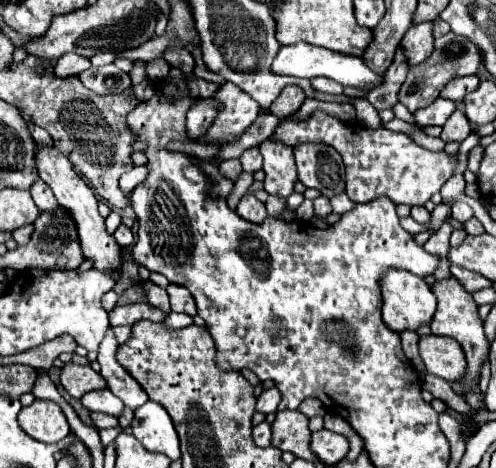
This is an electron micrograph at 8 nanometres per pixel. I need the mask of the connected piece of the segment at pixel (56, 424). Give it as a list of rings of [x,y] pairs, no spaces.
[[[34,400],[30,406],[22,408],[18,414],[20,428],[46,444],[56,444],[70,434],[70,426],[60,406],[50,400]]]

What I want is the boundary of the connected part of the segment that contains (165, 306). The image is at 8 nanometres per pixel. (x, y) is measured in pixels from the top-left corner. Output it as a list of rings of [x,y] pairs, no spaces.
[[[148,280],[146,284],[140,284],[140,286],[144,286],[146,296],[148,296],[148,300],[150,300],[150,304],[152,304],[152,306],[156,306],[156,308],[160,308],[160,310],[164,310],[164,312],[170,312],[168,294],[166,294],[162,288],[158,288],[156,284],[152,284],[150,280]]]

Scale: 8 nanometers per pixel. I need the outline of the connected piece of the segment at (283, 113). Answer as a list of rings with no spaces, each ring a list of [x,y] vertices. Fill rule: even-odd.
[[[286,86],[284,92],[280,92],[280,96],[272,102],[272,106],[268,108],[270,114],[278,116],[278,118],[288,118],[294,112],[298,112],[298,108],[302,106],[306,94],[302,92],[302,88],[298,86]]]

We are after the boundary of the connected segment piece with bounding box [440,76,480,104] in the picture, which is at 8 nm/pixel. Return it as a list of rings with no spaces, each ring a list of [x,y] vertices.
[[[464,76],[464,78],[454,78],[454,80],[450,80],[450,82],[446,84],[446,88],[442,90],[442,94],[440,94],[440,96],[442,96],[442,98],[450,98],[450,100],[454,100],[454,102],[462,104],[464,96],[466,96],[468,92],[476,90],[476,88],[478,88],[478,84],[480,84],[478,76]]]

